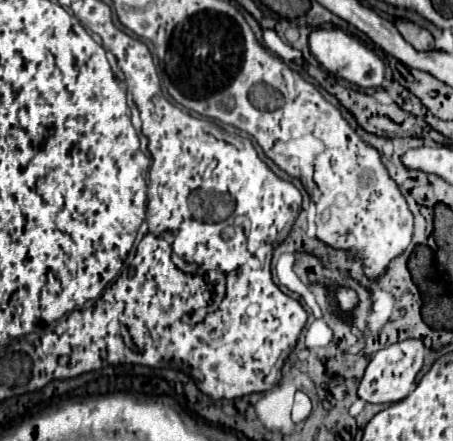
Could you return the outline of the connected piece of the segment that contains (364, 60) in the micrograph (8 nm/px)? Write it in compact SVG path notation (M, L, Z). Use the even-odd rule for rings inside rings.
M314 29L310 33L310 51L326 67L328 73L362 89L380 87L384 81L384 61L378 55L374 55L368 47L364 47L358 39L350 37L340 29Z

